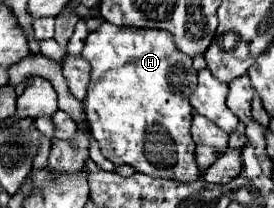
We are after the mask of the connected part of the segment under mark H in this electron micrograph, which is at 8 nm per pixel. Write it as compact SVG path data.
M105 21L99 29L87 35L81 57L91 65L87 95L81 103L87 115L89 131L93 131L93 137L99 141L101 153L115 165L129 163L135 171L151 177L165 175L177 181L199 179L201 171L195 165L195 143L189 131L193 119L189 97L197 87L197 71L193 69L193 59L179 51L173 35L161 29L117 27Z

